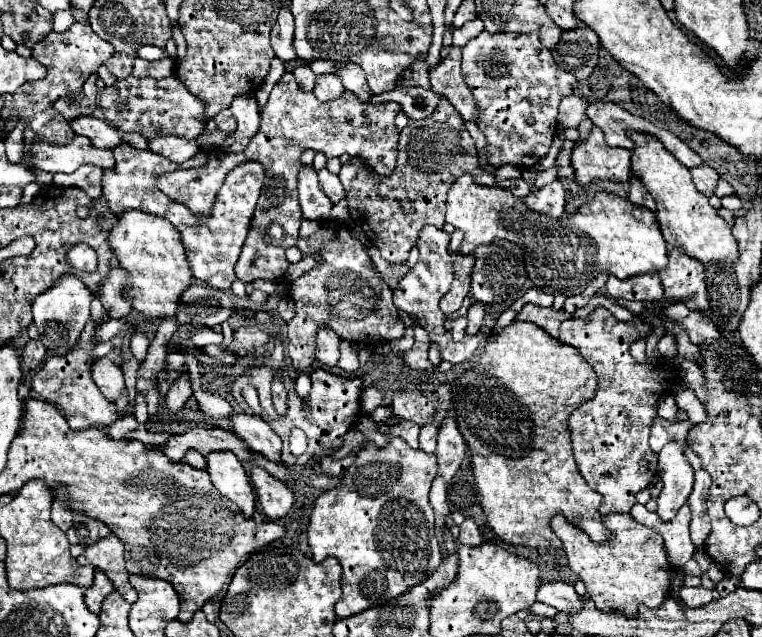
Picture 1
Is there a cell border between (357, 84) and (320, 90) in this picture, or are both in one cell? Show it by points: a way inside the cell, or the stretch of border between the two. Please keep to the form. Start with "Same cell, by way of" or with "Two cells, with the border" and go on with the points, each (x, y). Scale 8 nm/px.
Two cells, with the border (337, 74), (342, 78), (344, 87), (347, 90)

